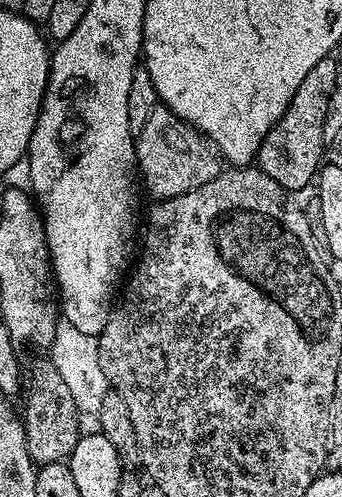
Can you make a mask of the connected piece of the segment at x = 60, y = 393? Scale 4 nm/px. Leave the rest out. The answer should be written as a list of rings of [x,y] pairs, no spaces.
[[[43,357],[33,367],[33,371],[29,373],[29,379],[31,375],[31,385],[29,387],[29,397],[25,405],[25,413],[23,412],[24,427],[26,429],[26,445],[29,449],[30,457],[37,465],[45,463],[58,463],[70,458],[73,449],[76,447],[76,443],[79,440],[81,434],[81,428],[79,428],[79,419],[81,420],[81,412],[76,408],[76,402],[73,400],[73,393],[70,392],[69,387],[65,385],[65,381],[61,378],[61,373],[57,372],[56,366],[50,361],[50,358]]]

